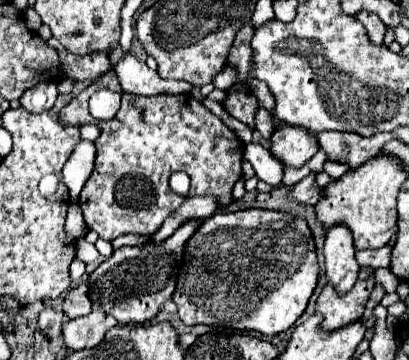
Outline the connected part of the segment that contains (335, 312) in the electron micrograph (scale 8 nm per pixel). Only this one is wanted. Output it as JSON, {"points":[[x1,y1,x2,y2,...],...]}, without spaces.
{"points":[[367,266,359,270,357,282,347,294,335,294,333,286,325,286,317,300,317,312,323,316,321,326,325,330,337,330,359,320,363,316,373,286,375,286,375,270]]}

